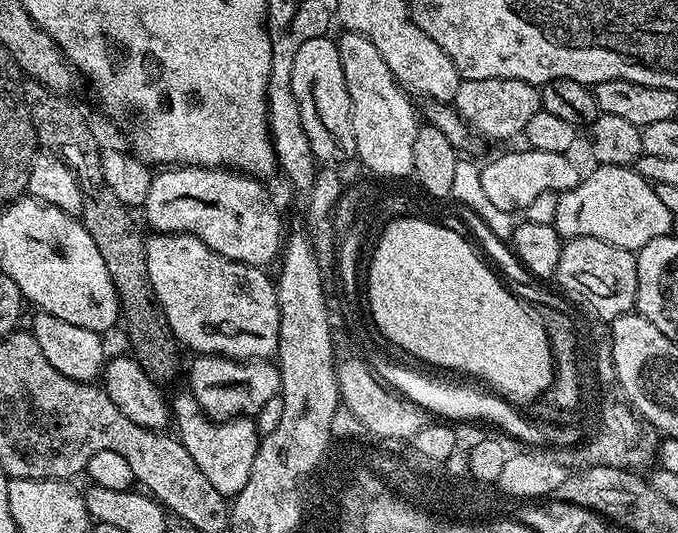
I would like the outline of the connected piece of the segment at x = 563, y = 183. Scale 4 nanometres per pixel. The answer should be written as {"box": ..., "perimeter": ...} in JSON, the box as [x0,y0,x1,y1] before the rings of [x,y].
{"box":[480,151,582,214],"perimeter":[[[523,151],[504,152],[480,169],[483,191],[499,210],[513,214],[523,213],[538,194],[546,191],[554,191],[557,194],[565,192],[582,179],[582,172],[576,169],[571,155]]]}

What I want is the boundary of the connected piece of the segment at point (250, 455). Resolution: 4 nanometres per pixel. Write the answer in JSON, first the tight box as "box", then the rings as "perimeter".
{"box":[170,394,262,498],"perimeter":[[[191,394],[183,395],[173,395],[170,400],[170,412],[174,417],[178,439],[182,446],[186,446],[190,458],[194,458],[198,470],[206,474],[210,486],[214,486],[214,490],[226,498],[235,498],[242,486],[246,486],[246,478],[250,478],[250,466],[254,466],[254,458],[260,449],[262,437],[256,431],[255,419],[251,415],[241,414],[226,420],[213,420],[200,411],[198,402]]]}

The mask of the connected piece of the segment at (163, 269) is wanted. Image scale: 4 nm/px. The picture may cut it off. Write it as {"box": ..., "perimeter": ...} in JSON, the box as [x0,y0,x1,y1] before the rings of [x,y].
{"box":[144,232,280,362],"perimeter":[[[157,232],[149,235],[145,239],[144,245],[146,246],[146,270],[150,270],[150,286],[154,286],[154,294],[166,314],[166,322],[170,322],[170,330],[187,351],[189,348],[189,353],[201,356],[230,356],[233,360],[241,362],[249,358],[275,357],[278,350],[280,311],[278,310],[278,298],[276,297],[276,285],[273,277],[271,275],[268,277],[264,273],[267,271],[263,267],[254,264],[240,264],[236,260],[226,258],[222,254],[210,250],[210,246],[206,246],[206,242],[202,242],[198,237],[187,236],[184,232]]]}

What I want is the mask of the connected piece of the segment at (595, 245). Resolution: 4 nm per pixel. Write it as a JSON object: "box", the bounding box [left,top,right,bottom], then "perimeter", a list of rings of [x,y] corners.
{"box":[554,238,636,322],"perimeter":[[[602,238],[564,240],[554,280],[555,283],[560,283],[561,293],[569,292],[578,303],[585,304],[592,312],[597,312],[605,322],[627,316],[636,307],[636,253],[622,250],[622,246],[614,246],[610,242],[602,242]]]}

